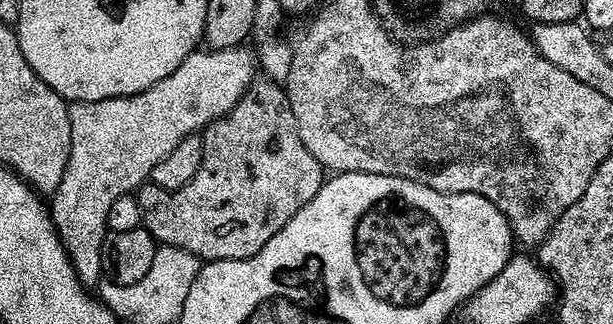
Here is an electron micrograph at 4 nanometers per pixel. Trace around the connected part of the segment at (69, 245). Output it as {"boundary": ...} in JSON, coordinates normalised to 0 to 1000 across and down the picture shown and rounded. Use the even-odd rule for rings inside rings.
{"boundary":[[[398,139],[369,154],[323,148],[305,173],[305,185],[299,185],[299,198],[292,198],[292,210],[285,210],[285,222],[279,222],[279,235],[259,247],[259,259],[246,259],[246,272],[233,284],[153,315],[111,318],[116,469],[103,556],[96,556],[96,580],[83,611],[83,670],[86,701],[134,883],[152,889],[152,880],[157,886],[166,867],[165,769],[175,719],[175,651],[186,617],[202,599],[217,599],[241,552],[246,519],[259,506],[259,494],[266,494],[266,481],[272,481],[272,469],[279,469],[292,432],[333,404],[352,364],[375,352],[398,299],[400,281],[413,262],[413,225],[421,225],[423,191],[419,179],[413,182],[409,157],[400,151]]]}

